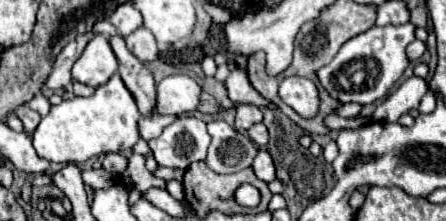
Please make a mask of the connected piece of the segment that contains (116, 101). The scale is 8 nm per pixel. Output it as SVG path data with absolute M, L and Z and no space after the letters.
M116 72L106 84L96 88L94 96L72 98L52 106L32 132L32 146L36 148L38 156L48 162L86 162L108 152L130 150L138 142L138 120L138 106Z

